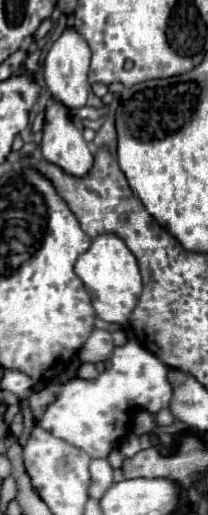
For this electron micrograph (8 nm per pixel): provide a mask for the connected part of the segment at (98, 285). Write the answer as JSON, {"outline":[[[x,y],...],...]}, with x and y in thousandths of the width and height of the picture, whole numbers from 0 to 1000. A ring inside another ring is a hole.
{"outline":[[[490,454],[452,462],[442,478],[365,505],[356,528],[423,559],[442,575],[442,594],[471,617],[510,625],[558,625],[558,629],[615,625],[683,571],[683,540],[673,540],[644,493],[606,482],[606,474],[558,454]]]}

